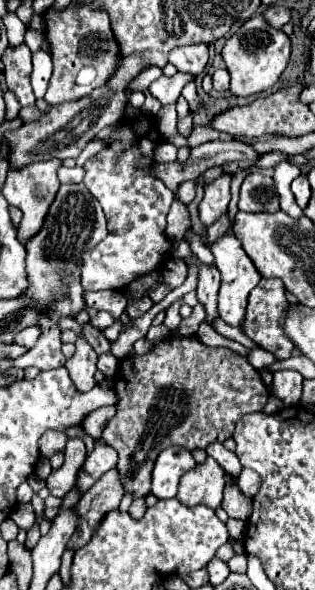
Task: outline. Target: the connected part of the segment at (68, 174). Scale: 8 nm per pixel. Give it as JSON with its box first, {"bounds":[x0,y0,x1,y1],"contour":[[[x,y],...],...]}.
{"bounds":[58,167,84,183],"contour":[[[60,167],[58,171],[58,179],[60,183],[82,183],[84,181],[84,167],[74,167],[74,169],[68,169],[68,167]]]}

